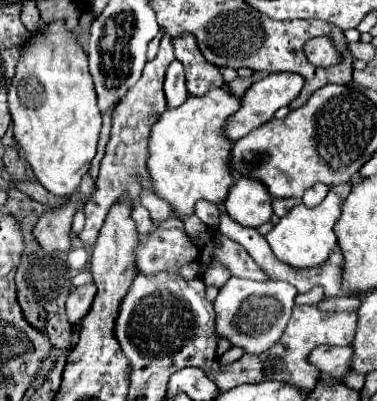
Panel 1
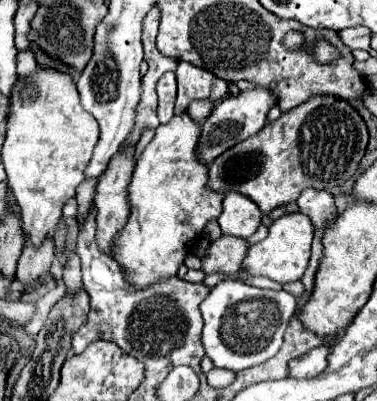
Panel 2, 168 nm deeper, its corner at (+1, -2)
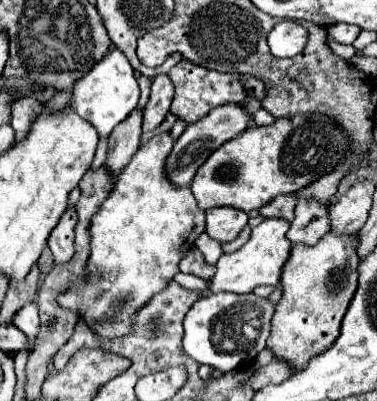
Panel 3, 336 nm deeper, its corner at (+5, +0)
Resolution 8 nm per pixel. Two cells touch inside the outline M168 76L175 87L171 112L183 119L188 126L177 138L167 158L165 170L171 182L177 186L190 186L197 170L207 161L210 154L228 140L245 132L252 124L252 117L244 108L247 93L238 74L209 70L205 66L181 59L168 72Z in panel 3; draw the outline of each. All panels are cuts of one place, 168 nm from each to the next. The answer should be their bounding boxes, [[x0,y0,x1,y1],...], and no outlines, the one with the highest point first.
[[168,60,246,125],[165,102,252,186]]

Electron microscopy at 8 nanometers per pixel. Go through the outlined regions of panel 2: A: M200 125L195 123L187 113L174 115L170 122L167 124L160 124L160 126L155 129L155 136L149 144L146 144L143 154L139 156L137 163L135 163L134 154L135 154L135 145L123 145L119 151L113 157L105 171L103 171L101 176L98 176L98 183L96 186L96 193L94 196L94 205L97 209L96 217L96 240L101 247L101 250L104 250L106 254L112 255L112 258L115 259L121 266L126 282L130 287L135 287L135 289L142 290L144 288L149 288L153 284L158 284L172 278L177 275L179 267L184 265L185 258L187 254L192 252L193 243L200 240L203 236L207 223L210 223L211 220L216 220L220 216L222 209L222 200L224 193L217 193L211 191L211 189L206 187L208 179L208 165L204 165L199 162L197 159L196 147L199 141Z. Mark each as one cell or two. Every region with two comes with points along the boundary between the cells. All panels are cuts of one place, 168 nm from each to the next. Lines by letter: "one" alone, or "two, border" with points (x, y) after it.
A: two, border (136, 163), (126, 190), (128, 215), (126, 221), (111, 241), (110, 249), (112, 254)

